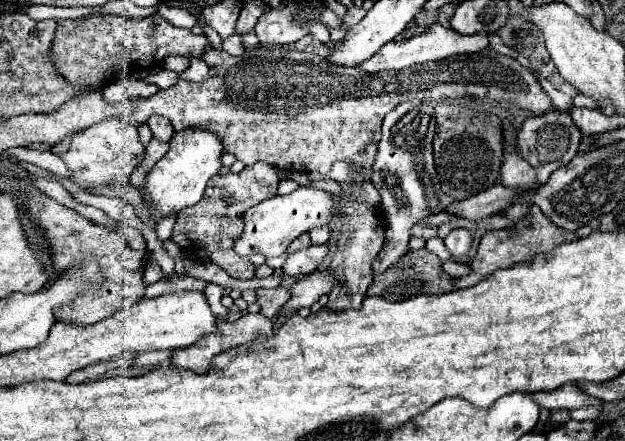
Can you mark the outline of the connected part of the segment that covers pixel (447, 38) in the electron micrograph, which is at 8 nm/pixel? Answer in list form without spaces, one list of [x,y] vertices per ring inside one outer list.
[[[433,24],[425,34],[413,36],[403,44],[389,42],[385,46],[381,46],[379,52],[373,54],[369,60],[365,60],[365,64],[359,64],[359,68],[363,72],[375,74],[375,72],[381,72],[381,70],[403,70],[403,68],[409,68],[413,64],[425,64],[425,62],[431,62],[431,60],[443,60],[443,58],[453,56],[453,54],[473,54],[473,52],[485,50],[485,48],[491,48],[489,36],[491,36],[489,32],[485,36],[461,36],[461,34],[449,30],[449,28],[441,26],[441,24]]]

